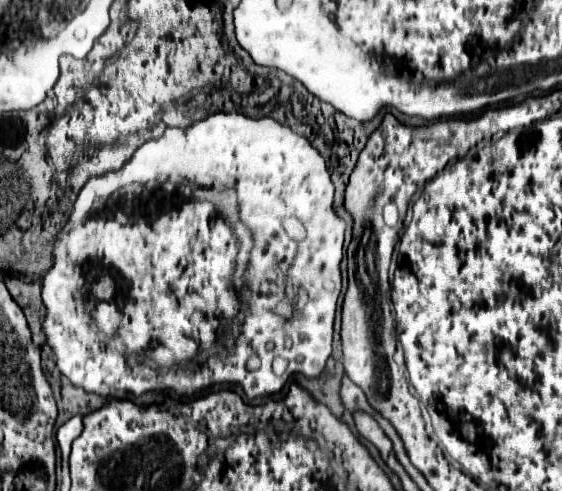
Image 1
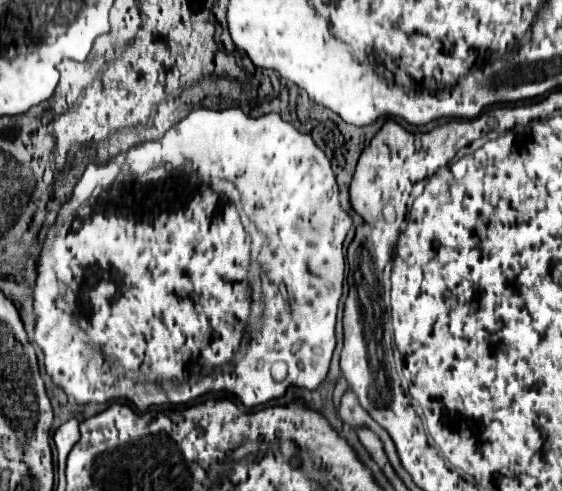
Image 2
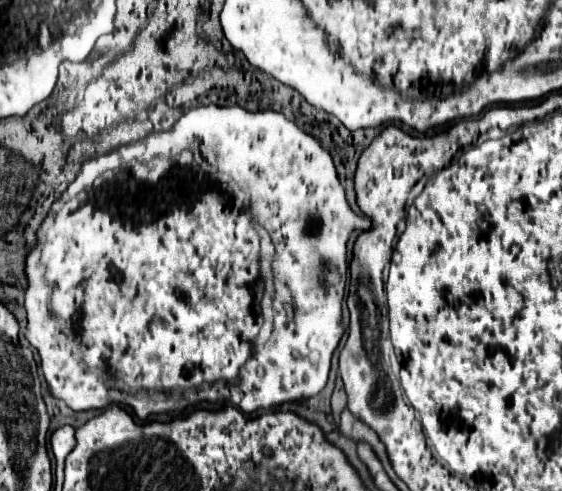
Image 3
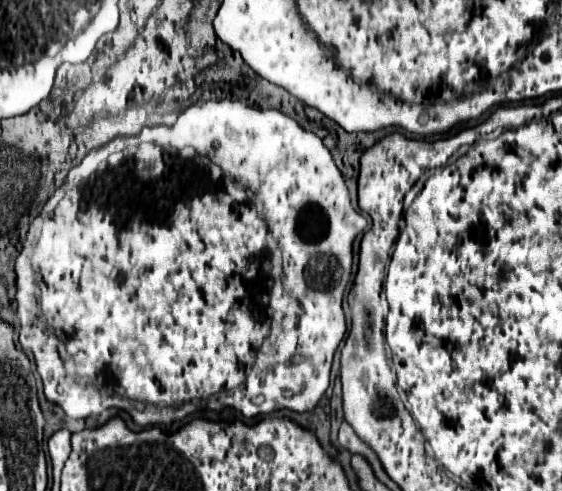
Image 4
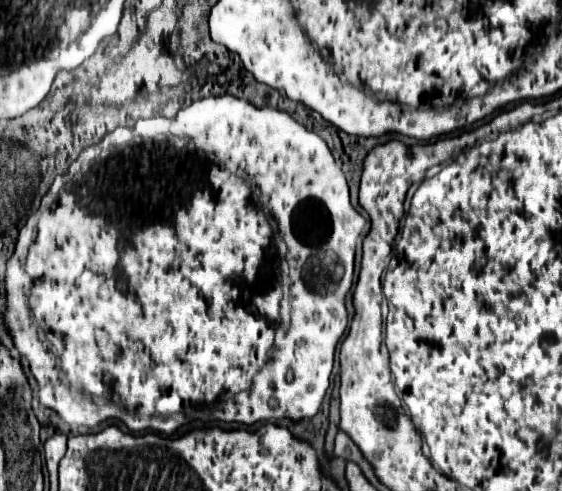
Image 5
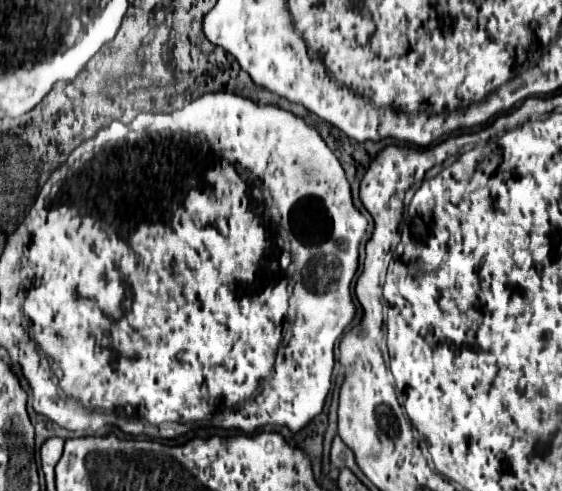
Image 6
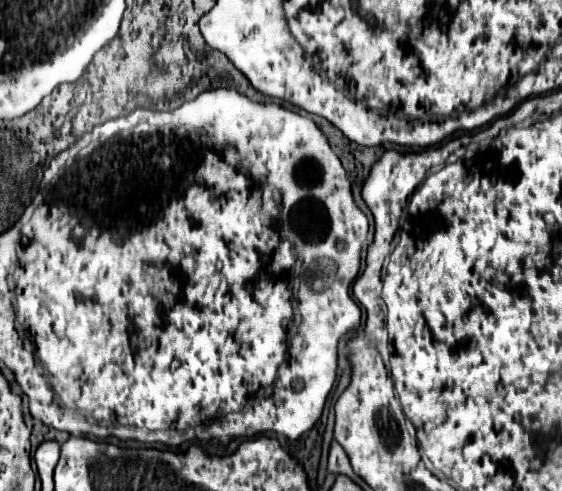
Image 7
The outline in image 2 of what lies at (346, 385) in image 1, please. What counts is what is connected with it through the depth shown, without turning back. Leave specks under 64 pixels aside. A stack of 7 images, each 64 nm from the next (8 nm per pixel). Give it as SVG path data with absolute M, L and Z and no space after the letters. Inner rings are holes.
M350 388L344 392L338 410L340 410L342 420L344 420L346 424L350 424L352 428L358 428L358 426L370 426L370 428L376 432L374 420L370 420L370 414L358 404L358 398L354 396L354 392L350 392Z

